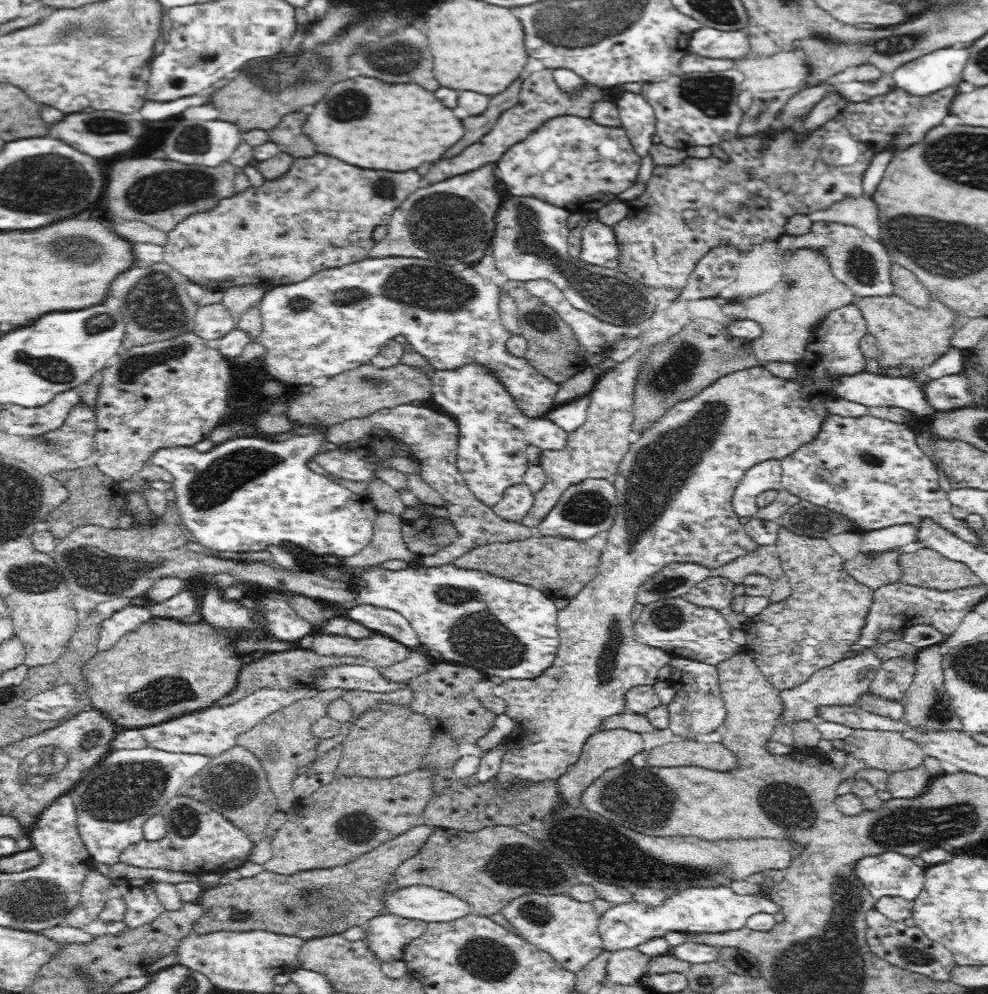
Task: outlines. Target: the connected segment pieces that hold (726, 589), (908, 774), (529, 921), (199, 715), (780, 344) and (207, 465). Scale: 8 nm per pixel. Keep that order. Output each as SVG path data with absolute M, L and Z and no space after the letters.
M710 577L694 585L683 597L692 604L724 611L730 607L735 585L727 578Z
M922 765L897 773L890 773L888 792L892 798L916 798L922 796L928 788L932 776Z
M527 893L501 908L504 918L518 930L518 934L530 944L547 952L566 970L577 973L604 950L597 934L599 912L590 902L578 902L566 895Z
M262 688L262 690L254 692L254 694L238 700L236 704L230 704L230 706L224 706L224 708L209 706L206 710L184 714L184 716L180 716L176 720L164 722L164 724L138 729L144 737L145 743L154 749L166 750L166 753L201 755L213 759L237 746L237 738L240 734L247 732L264 718L281 709L288 710L292 705L305 702L311 697L311 692L310 689L298 690L296 700L294 700L294 690L292 688L290 690Z
M778 240L765 241L743 252L733 278L719 292L719 296L732 301L739 296L746 297L746 301L723 305L722 312L760 323L763 334L752 340L752 352L761 367L771 363L796 365L804 358L813 319L820 320L832 310L852 306L854 302L853 292L833 276L822 253L809 248L799 248L796 252L780 250L777 244Z
M325 429L324 433L292 436L284 442L270 442L270 438L236 437L203 453L189 446L159 448L152 453L150 464L166 468L174 476L175 498L178 498L175 503L181 522L196 542L208 549L262 552L270 544L278 546L280 542L294 542L314 554L354 556L370 544L378 510L368 495L355 494L308 467L308 461L318 454L324 440Z

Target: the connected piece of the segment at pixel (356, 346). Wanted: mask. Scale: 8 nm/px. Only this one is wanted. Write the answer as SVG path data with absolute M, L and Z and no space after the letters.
M401 256L369 257L361 262L345 265L341 268L319 271L310 279L301 280L299 283L266 289L262 302L259 302L263 330L258 336L258 342L265 347L266 352L259 362L264 366L268 376L283 382L286 386L312 384L314 378L320 378L320 376L333 377L340 373L355 369L357 366L370 363L370 360L372 360L372 358L380 352L380 349L392 340L394 336L402 334L402 336L412 336L412 338L406 338L408 346L413 351L416 351L418 355L422 355L427 359L436 370L460 368L461 365L468 364L469 362L490 366L502 381L504 387L508 389L508 392L516 401L516 406L524 415L532 418L542 417L557 405L554 397L558 392L560 383L553 383L549 378L540 374L540 371L534 368L525 357L518 358L517 356L512 356L505 350L506 342L511 338L511 334L509 334L504 328L504 325L502 325L500 308L498 307L498 294L500 294L498 290L501 290L501 288L498 288L496 284L492 284L490 278L480 276L473 267L461 266L460 264L444 265L432 260L420 258L405 258Z

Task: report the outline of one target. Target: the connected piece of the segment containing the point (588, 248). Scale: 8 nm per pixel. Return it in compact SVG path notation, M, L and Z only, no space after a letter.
M590 219L582 228L582 244L579 260L603 268L617 269L617 244L614 243L612 228Z

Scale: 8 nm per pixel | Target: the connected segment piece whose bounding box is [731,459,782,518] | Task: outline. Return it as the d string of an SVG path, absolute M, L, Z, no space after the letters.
M781 460L760 461L740 480L735 488L731 504L740 517L754 517L757 511L757 496L768 489L780 489L782 477Z

